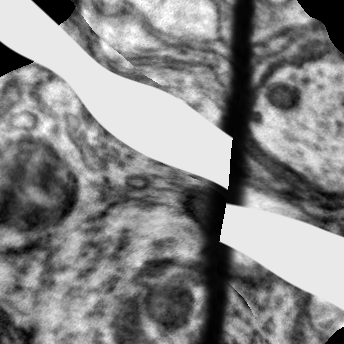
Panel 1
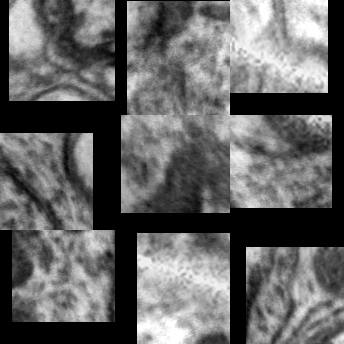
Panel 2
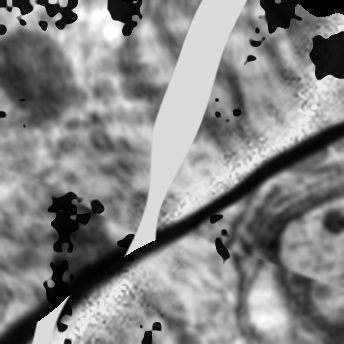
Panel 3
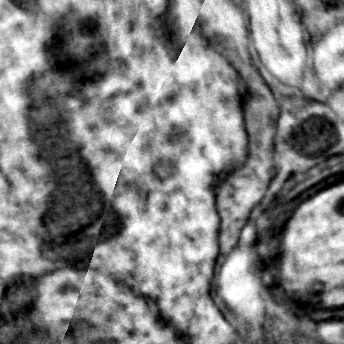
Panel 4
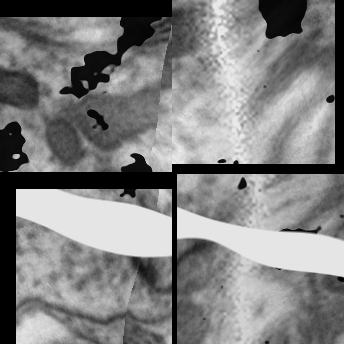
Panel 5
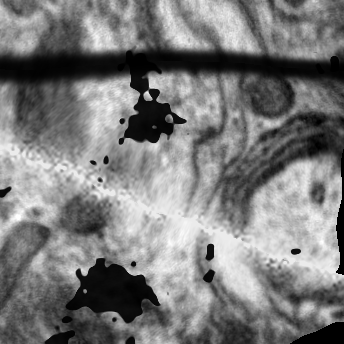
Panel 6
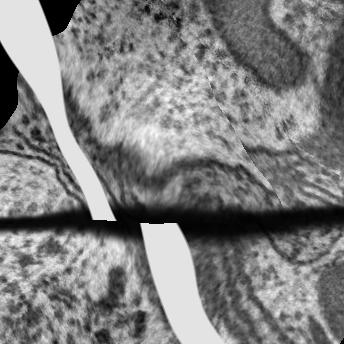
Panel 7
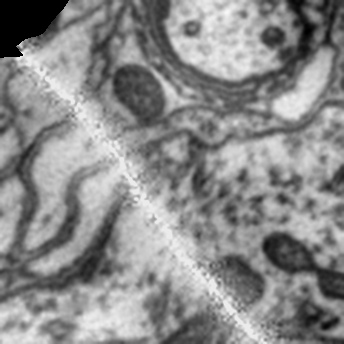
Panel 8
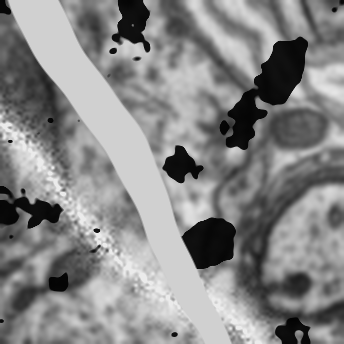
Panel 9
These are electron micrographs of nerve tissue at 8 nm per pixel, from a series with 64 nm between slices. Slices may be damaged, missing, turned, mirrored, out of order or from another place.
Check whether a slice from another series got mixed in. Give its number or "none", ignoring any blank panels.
7

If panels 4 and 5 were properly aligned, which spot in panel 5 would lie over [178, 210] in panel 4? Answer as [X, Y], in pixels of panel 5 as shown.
[106, 275]

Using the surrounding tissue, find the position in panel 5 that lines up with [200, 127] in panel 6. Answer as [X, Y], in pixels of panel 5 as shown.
[154, 262]

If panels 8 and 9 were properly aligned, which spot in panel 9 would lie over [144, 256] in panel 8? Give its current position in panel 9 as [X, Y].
[173, 80]

